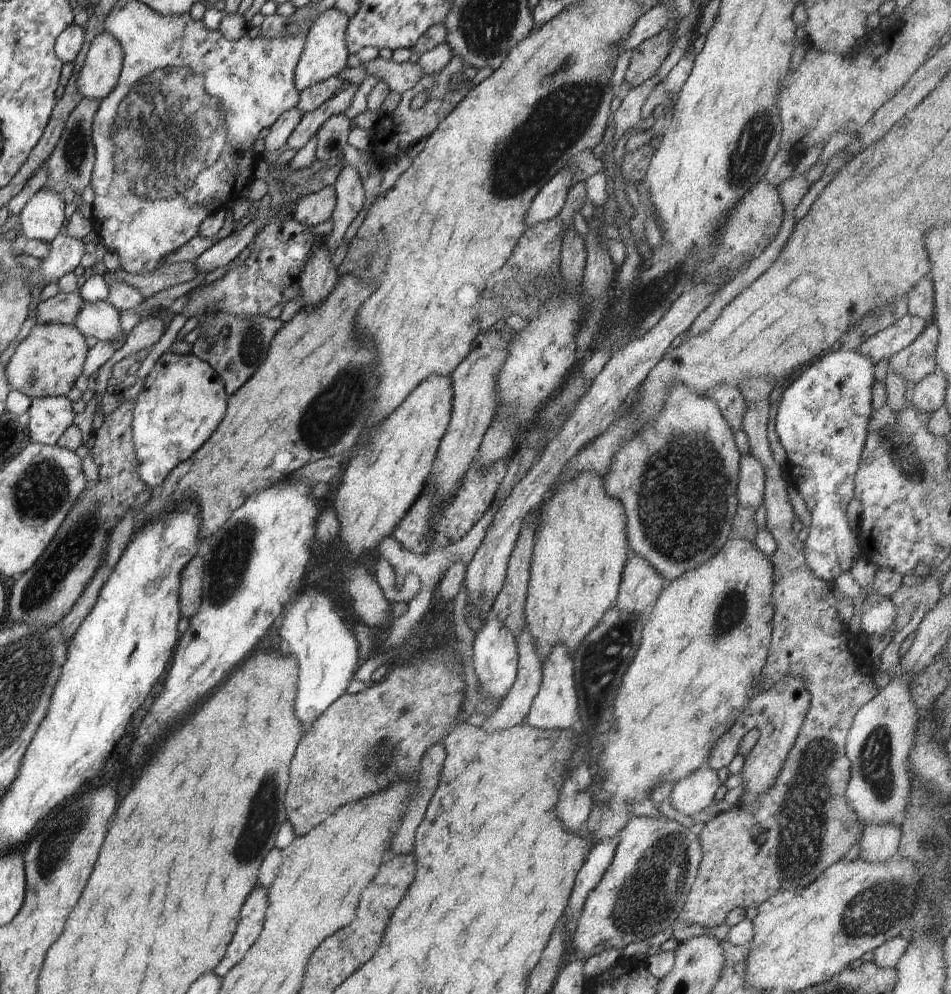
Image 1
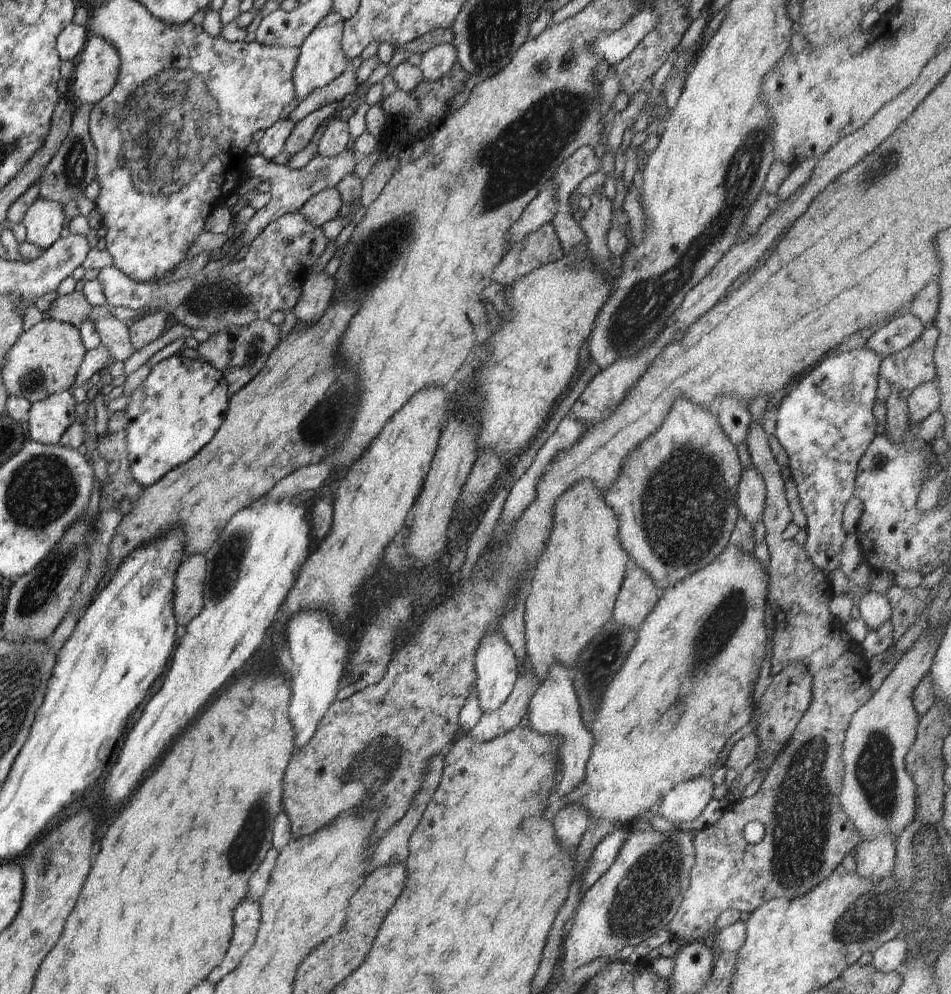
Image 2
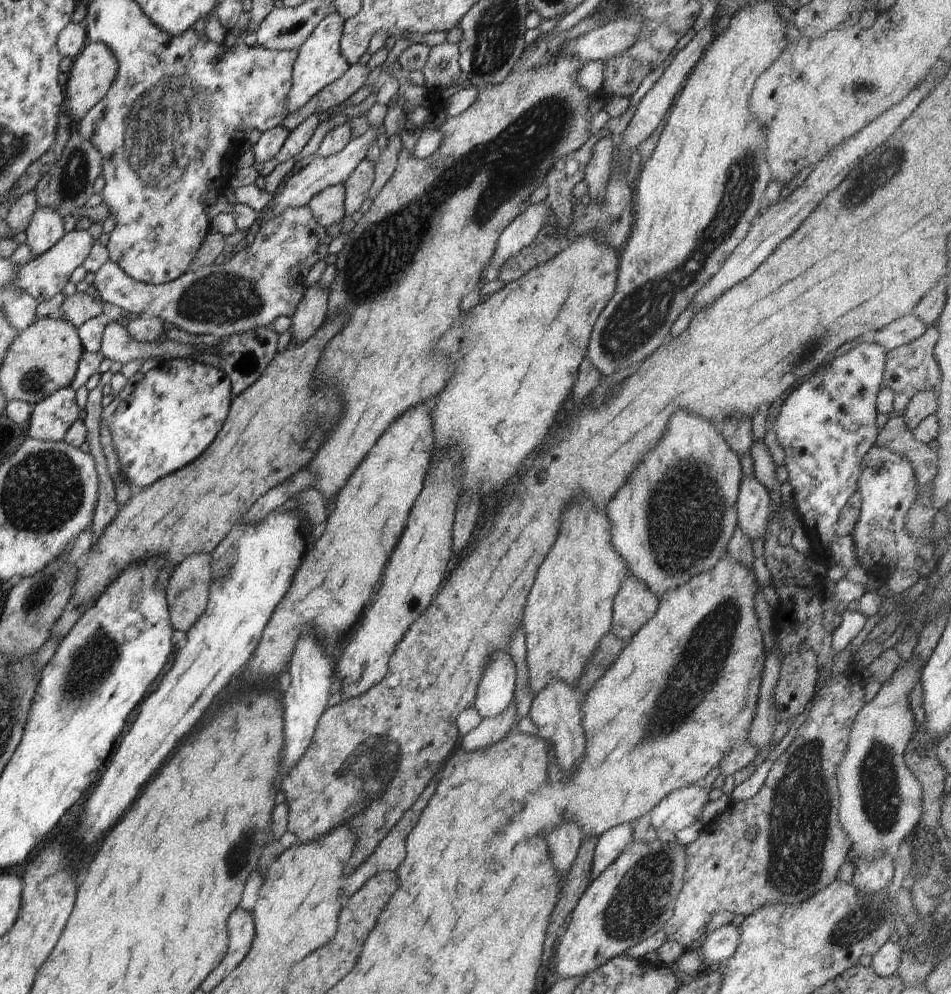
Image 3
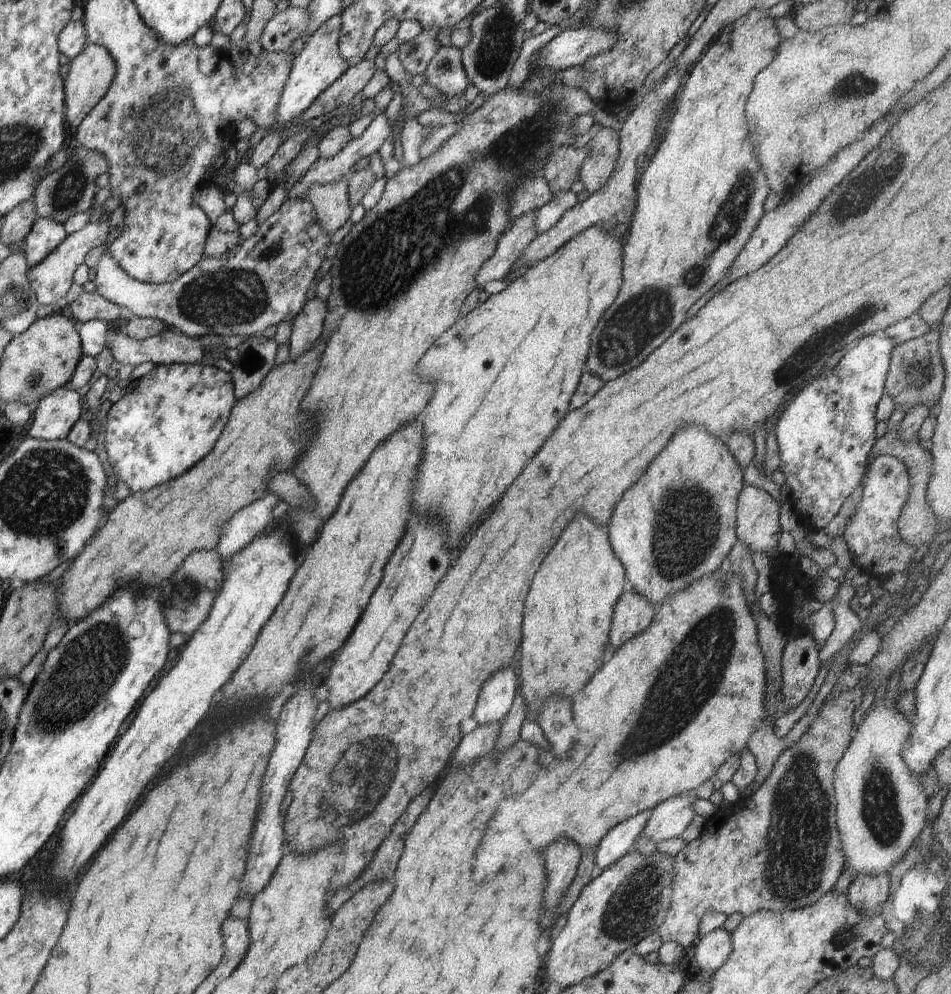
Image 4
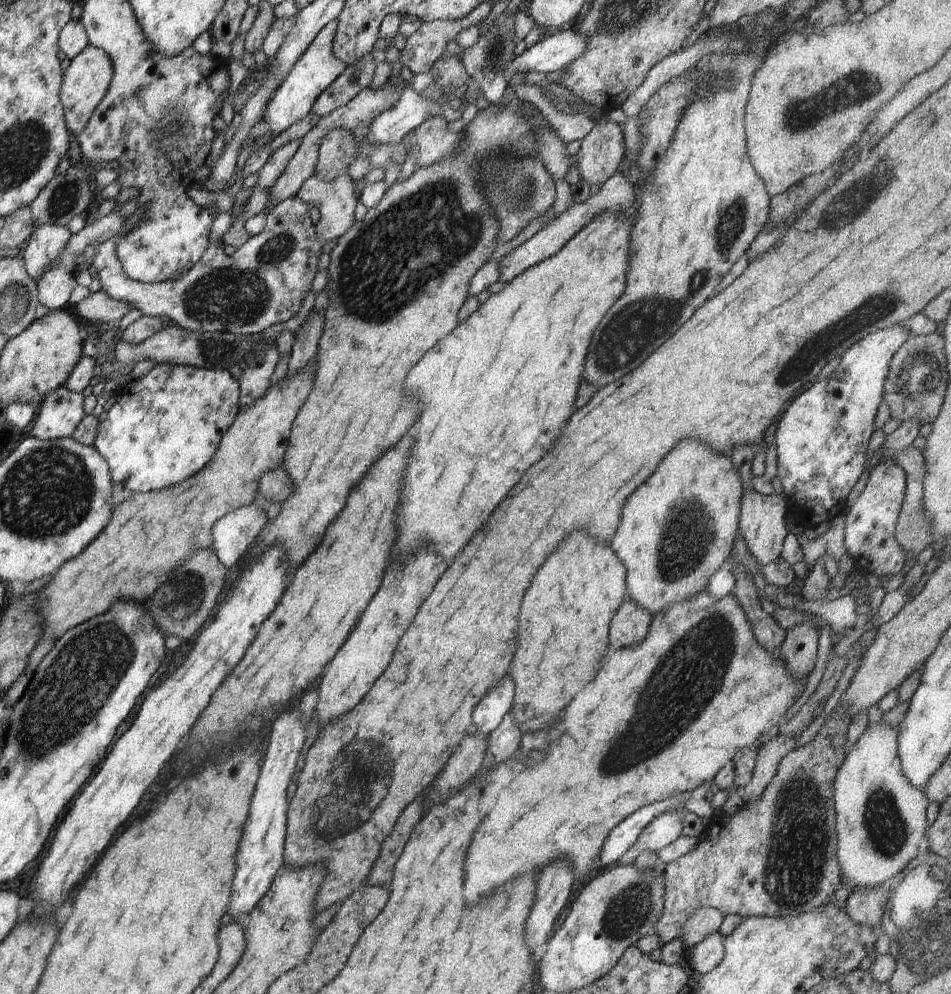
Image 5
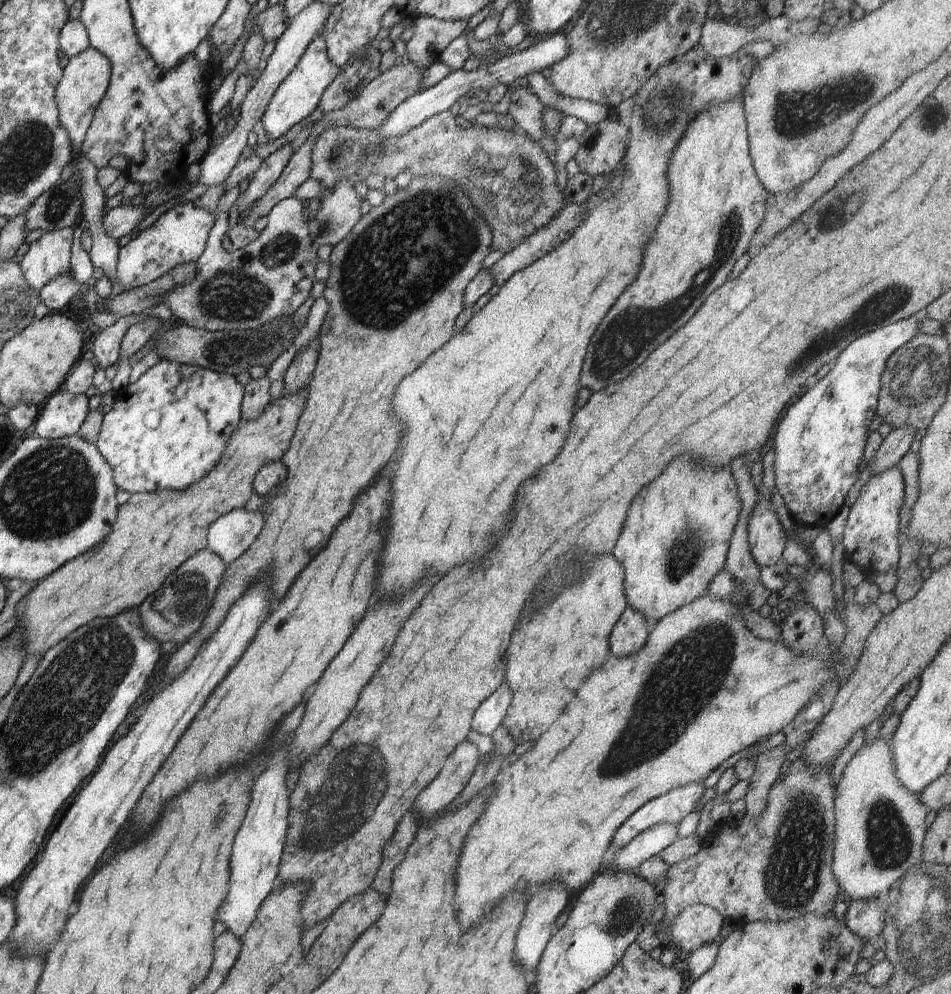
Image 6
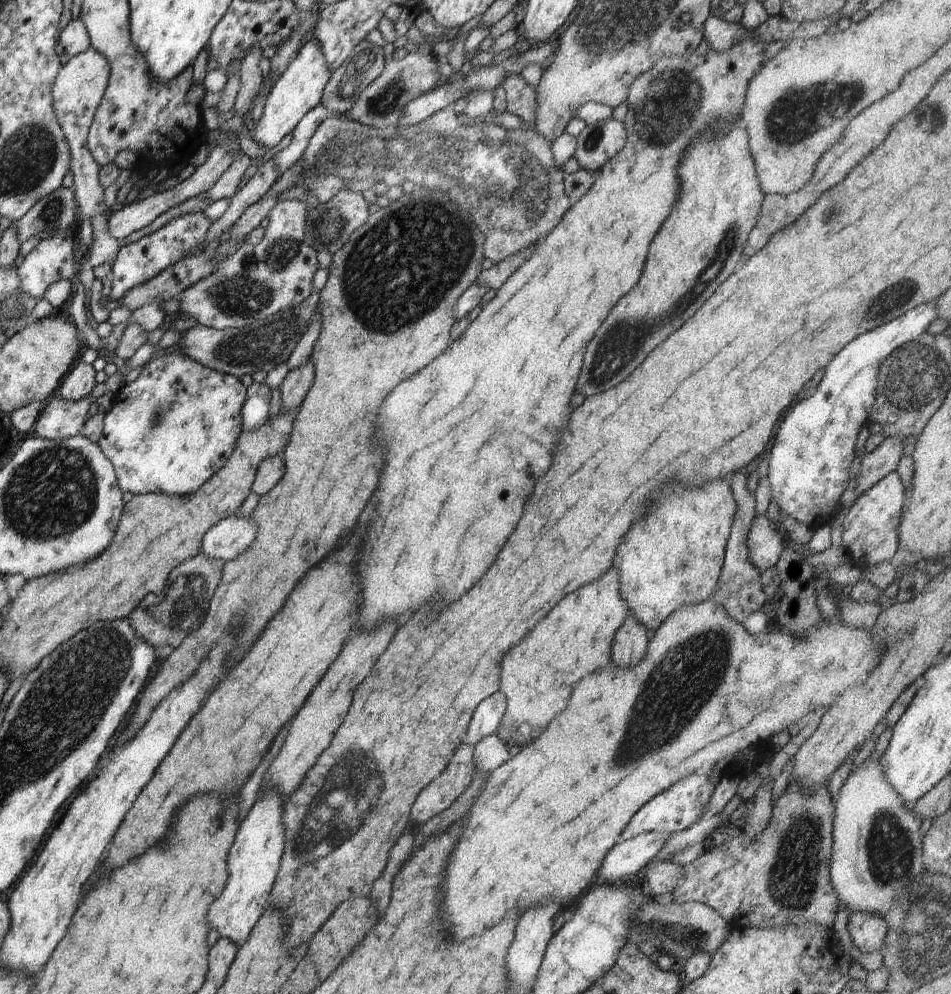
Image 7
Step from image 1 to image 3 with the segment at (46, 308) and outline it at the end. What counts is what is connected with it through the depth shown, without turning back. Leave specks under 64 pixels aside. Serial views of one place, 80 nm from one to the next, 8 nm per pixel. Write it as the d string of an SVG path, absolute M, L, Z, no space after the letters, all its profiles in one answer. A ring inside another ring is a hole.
M86 292L66 295L64 302L57 311L57 315L72 323L76 328L82 326L82 323L87 320L100 316L102 313L102 300L100 303L96 302Z

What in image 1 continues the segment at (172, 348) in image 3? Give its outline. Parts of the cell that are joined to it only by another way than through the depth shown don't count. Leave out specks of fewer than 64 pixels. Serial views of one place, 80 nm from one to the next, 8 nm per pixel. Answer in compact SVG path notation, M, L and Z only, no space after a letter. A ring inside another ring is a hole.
M107 300L84 301L84 308L80 308L73 326L76 326L83 336L112 342L120 340L122 336L122 322L119 319L119 311Z

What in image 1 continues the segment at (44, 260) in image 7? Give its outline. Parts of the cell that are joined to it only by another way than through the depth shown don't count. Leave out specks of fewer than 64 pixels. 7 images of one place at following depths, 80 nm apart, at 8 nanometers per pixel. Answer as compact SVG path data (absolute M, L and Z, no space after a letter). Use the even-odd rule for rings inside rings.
M43 187L34 194L20 214L22 239L53 242L59 235L65 216L65 200Z

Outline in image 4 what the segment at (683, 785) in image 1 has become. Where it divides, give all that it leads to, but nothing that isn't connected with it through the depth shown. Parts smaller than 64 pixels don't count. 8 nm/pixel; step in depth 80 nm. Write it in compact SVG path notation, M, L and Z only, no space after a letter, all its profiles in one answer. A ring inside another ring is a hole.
M688 791L661 802L651 810L650 818L642 833L655 843L680 837L696 814L694 812L696 798L692 791Z

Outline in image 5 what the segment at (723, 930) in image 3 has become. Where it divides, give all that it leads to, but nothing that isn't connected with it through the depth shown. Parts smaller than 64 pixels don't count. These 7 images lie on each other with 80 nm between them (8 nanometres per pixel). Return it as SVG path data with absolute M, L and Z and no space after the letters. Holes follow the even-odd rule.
M720 932L709 934L702 942L691 948L690 965L699 975L714 970L725 955L724 937Z

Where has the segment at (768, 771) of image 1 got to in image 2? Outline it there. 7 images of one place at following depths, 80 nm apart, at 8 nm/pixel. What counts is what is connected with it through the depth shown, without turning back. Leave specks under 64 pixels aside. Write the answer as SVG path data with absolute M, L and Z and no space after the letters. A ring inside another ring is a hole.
M793 663L783 669L774 678L771 678L769 687L760 698L758 708L755 709L760 714L756 730L757 737L759 738L757 757L762 756L760 768L766 769L765 776L774 759L777 758L792 738L797 724L808 710L812 702L812 683L813 678L808 672L807 666Z

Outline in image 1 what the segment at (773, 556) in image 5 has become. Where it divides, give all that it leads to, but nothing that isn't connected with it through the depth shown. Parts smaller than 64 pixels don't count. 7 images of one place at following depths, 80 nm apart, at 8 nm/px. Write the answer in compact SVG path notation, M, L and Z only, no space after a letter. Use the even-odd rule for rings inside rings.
M744 454L740 460L737 500L739 506L757 510L764 501L765 472L762 462L752 454Z

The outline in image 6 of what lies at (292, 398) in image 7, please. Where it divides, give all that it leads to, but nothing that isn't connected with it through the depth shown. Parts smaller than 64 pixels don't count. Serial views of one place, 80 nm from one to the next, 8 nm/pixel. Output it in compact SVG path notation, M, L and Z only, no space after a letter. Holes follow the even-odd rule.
M318 334L306 346L303 346L301 351L298 351L294 355L290 366L288 366L286 372L283 374L285 382L283 385L284 392L296 392L296 390L300 390L308 382L312 370L316 368L319 340L320 337Z

